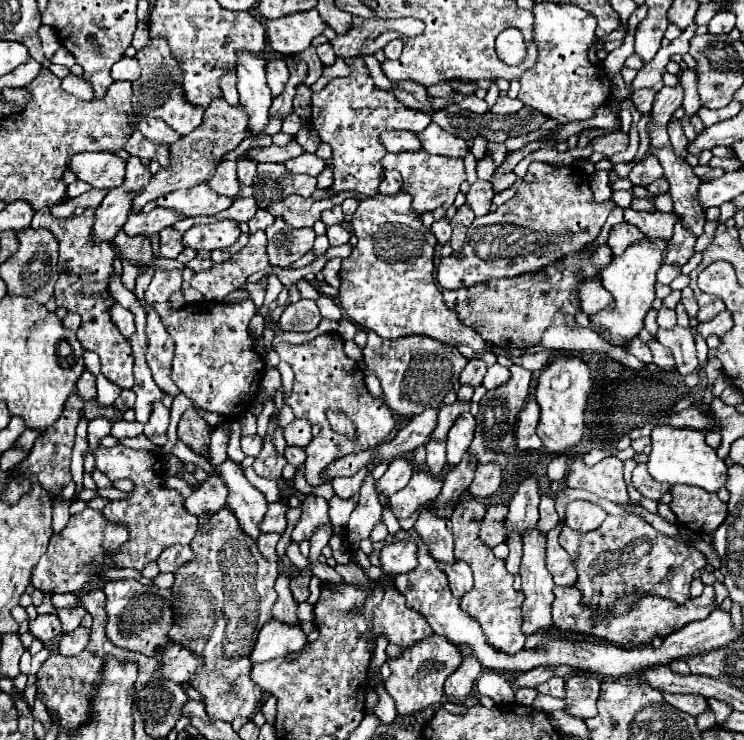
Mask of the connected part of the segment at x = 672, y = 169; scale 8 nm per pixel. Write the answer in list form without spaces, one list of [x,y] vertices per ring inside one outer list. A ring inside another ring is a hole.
[[[665,126],[659,130],[651,130],[651,148],[665,170],[665,178],[671,184],[669,192],[673,196],[673,212],[695,236],[699,236],[705,224],[705,210],[699,206],[699,202],[695,202],[695,190],[701,180],[695,176],[685,158],[679,158],[675,154]]]

